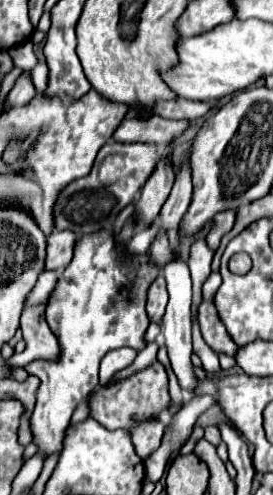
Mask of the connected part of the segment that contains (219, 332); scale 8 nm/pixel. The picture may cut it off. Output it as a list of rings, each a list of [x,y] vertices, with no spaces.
[[[203,301],[199,306],[199,323],[201,323],[201,335],[205,343],[217,353],[225,353],[229,357],[237,355],[237,345],[229,339],[225,327],[221,327],[219,317],[215,313],[215,305],[210,301]]]

